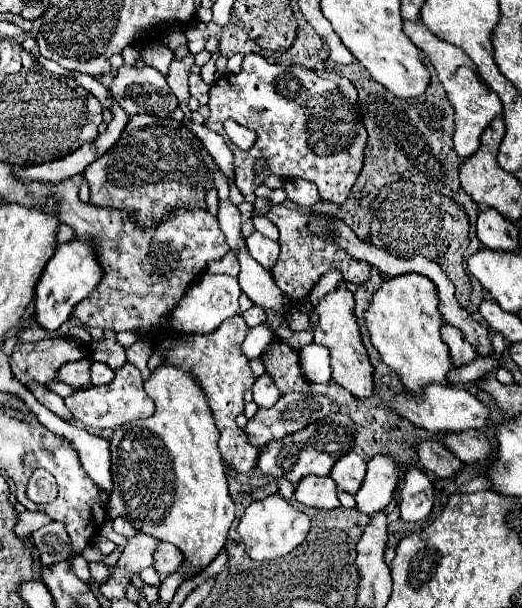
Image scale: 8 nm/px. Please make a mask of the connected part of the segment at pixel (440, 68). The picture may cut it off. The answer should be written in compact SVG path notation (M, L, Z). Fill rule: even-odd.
M406 19L404 33L420 51L426 53L426 57L434 65L436 75L438 75L438 79L440 79L440 83L454 107L454 147L456 147L460 159L474 155L480 145L480 133L490 125L490 121L494 117L502 115L502 103L500 103L498 95L480 79L476 65L470 61L470 57L464 51L438 39L422 23L412 23Z

